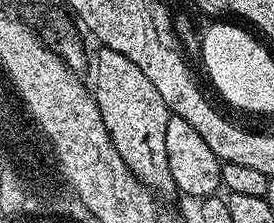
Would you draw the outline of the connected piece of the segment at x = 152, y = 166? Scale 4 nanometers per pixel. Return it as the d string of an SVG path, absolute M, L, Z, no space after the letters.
M106 48L98 51L91 93L103 116L103 124L107 124L115 152L123 156L123 164L131 168L133 175L147 190L172 191L171 168L167 168L167 120L171 116L167 104L163 104L151 80L147 80L143 71L136 64L131 64L127 56Z

